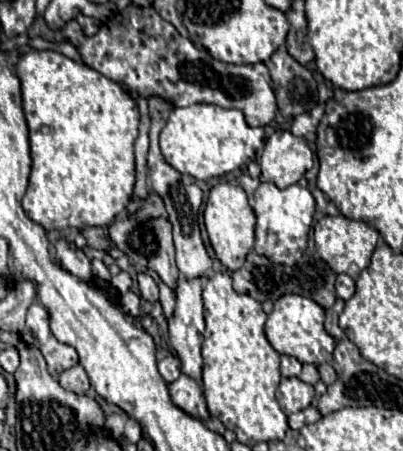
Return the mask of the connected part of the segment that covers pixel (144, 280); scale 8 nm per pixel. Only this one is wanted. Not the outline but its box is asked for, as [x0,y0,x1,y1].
[138,274,158,304]

